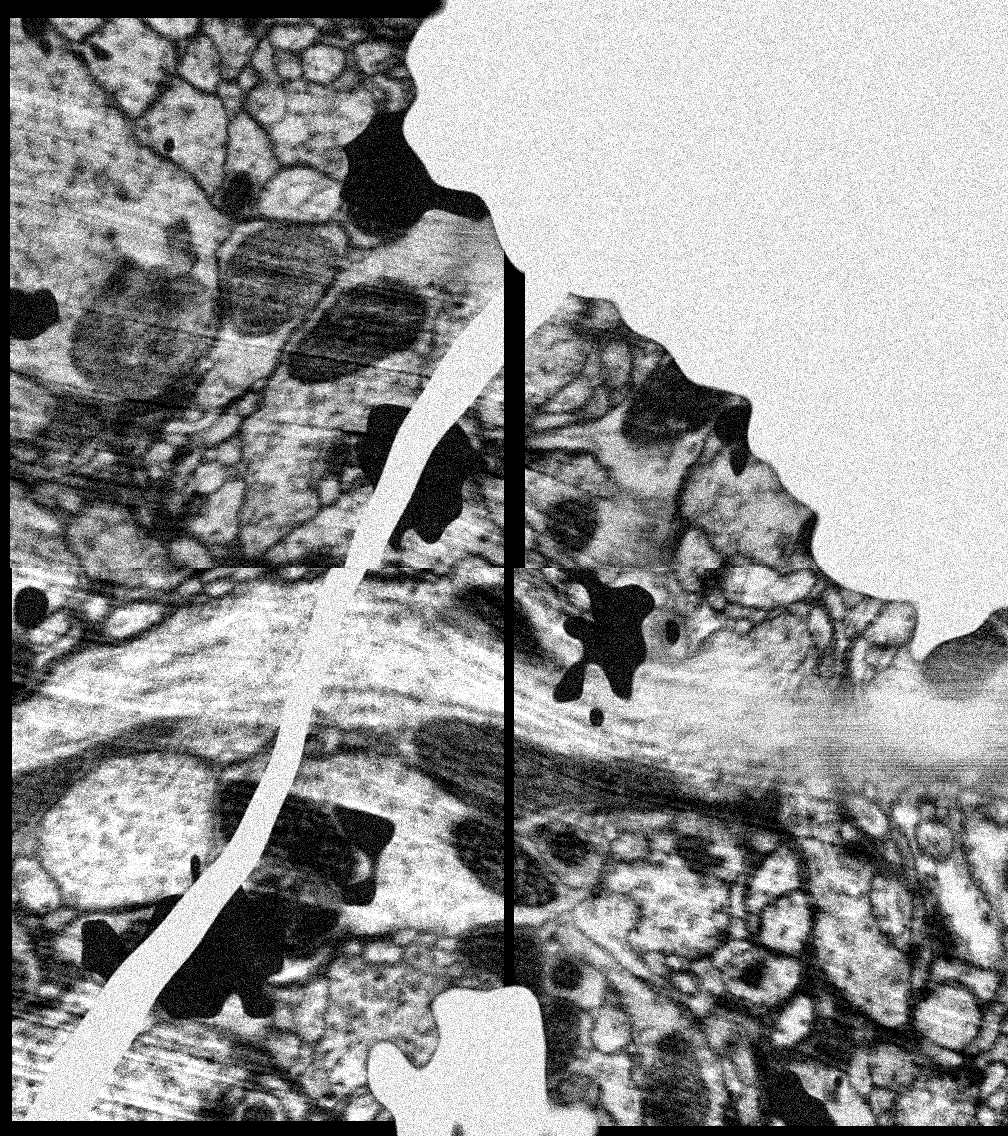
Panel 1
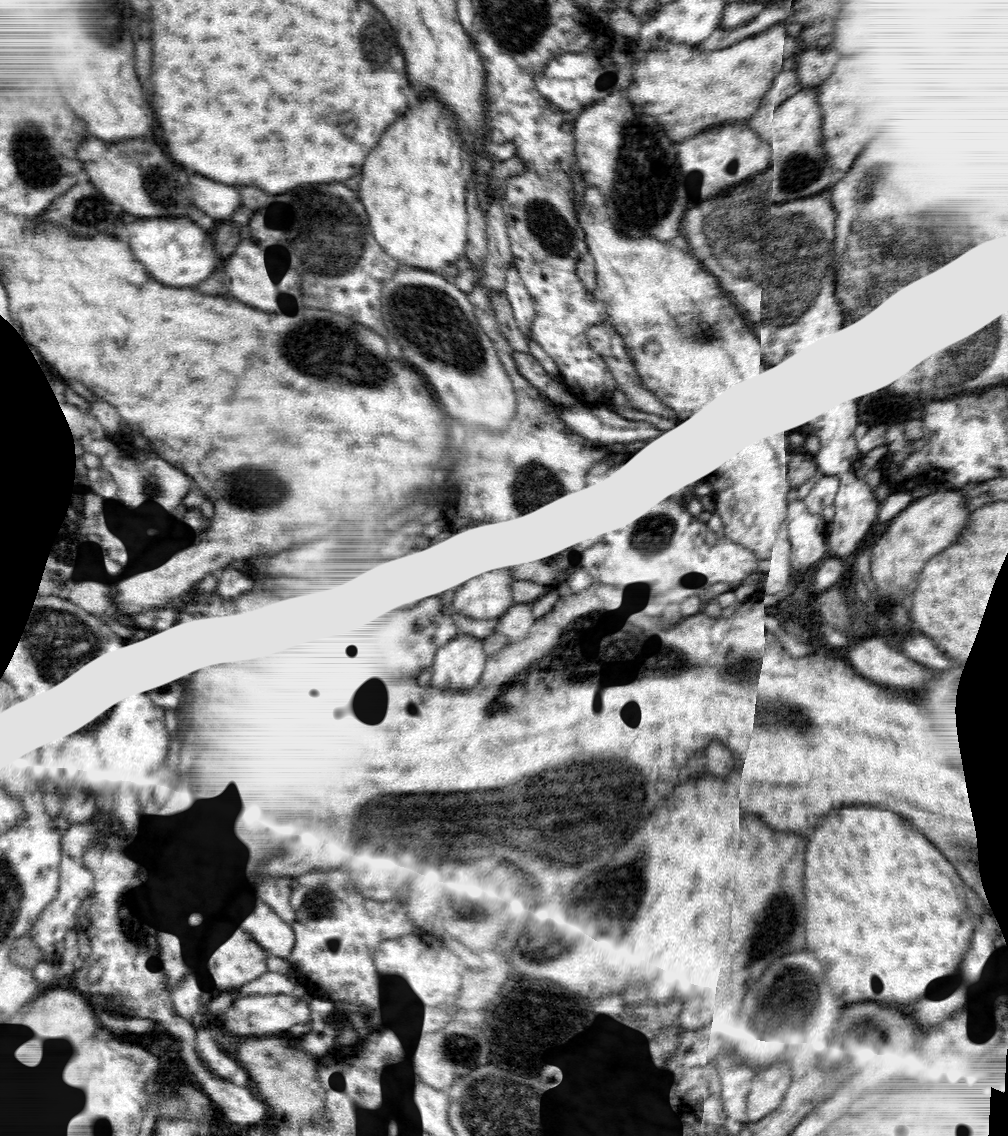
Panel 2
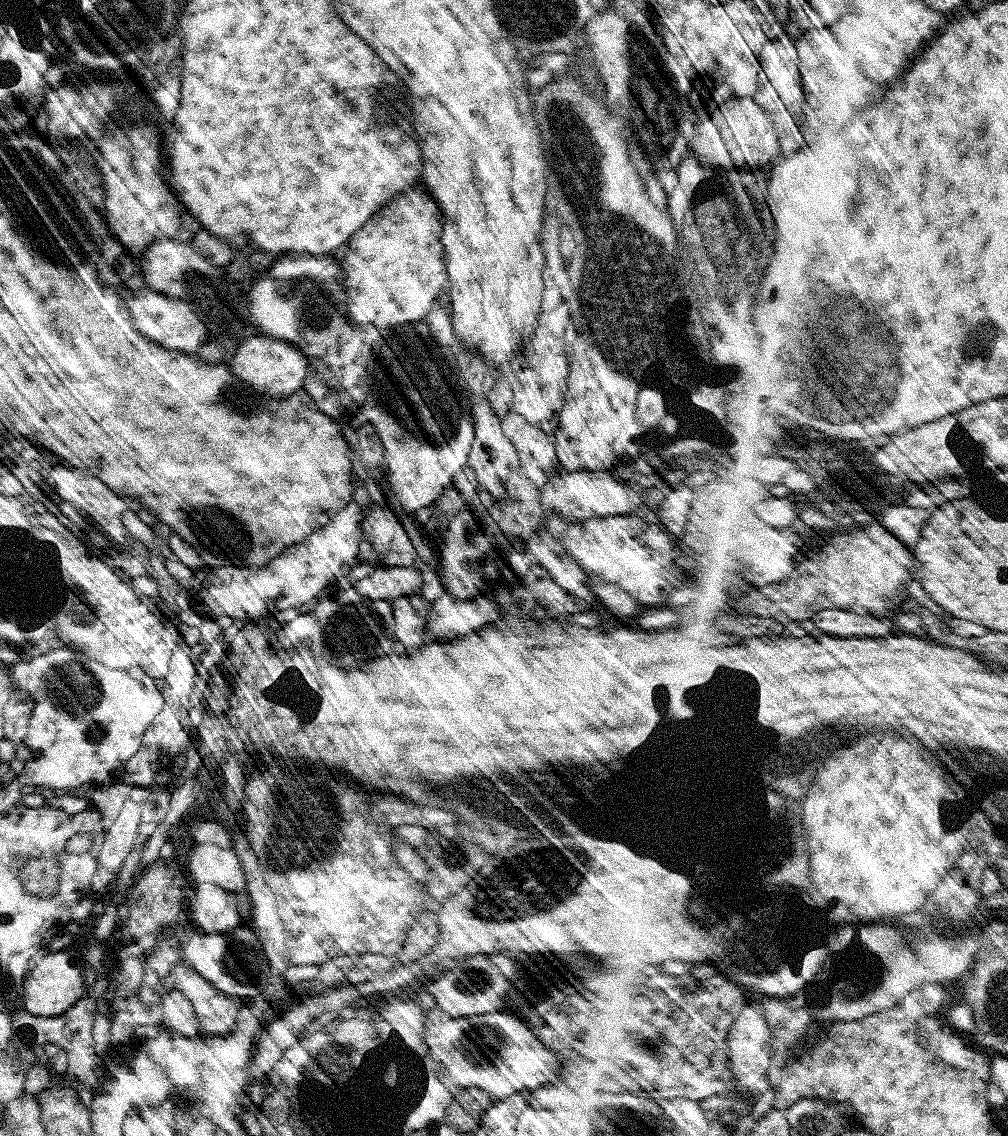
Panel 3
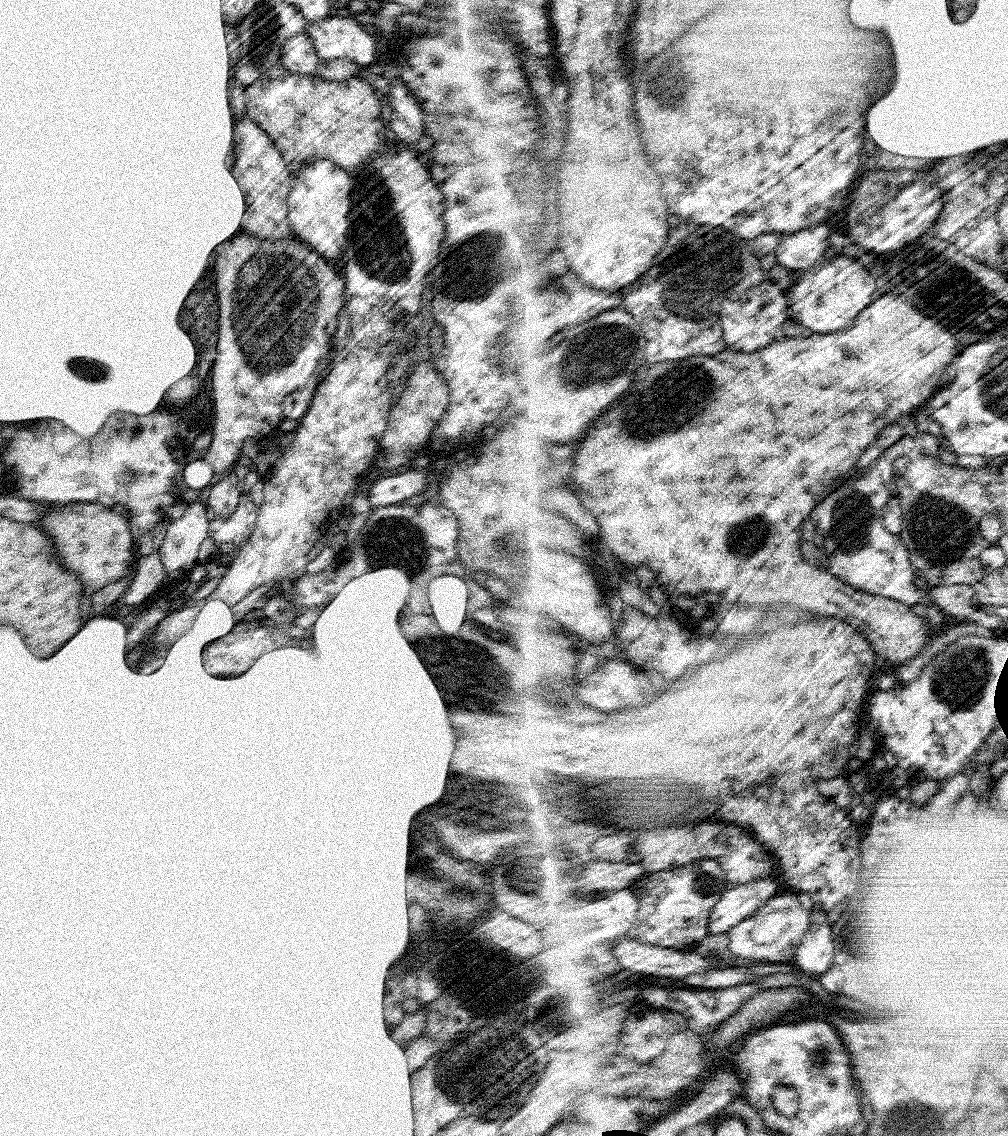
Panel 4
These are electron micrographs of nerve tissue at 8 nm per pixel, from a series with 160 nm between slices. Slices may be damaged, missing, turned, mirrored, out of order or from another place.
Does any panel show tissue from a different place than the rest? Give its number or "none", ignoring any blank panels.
none

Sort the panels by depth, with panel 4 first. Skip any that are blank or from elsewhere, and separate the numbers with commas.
4, 2, 1, 3

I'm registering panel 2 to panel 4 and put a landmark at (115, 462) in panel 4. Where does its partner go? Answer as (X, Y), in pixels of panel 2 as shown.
(967, 442)

